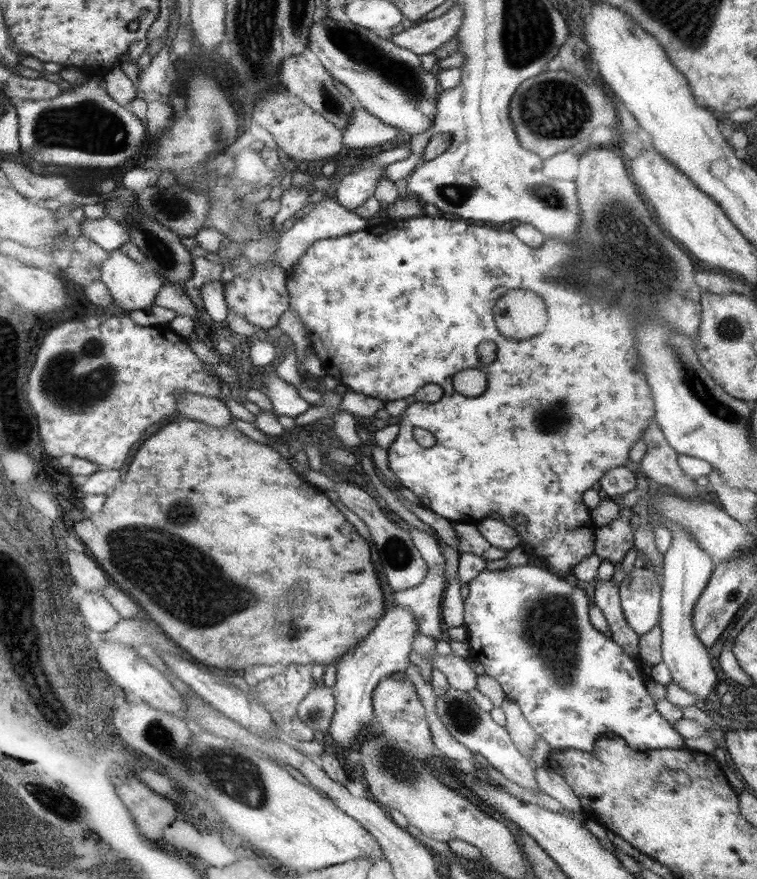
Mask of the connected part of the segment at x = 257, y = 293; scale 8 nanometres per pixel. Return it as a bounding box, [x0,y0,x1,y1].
[224,265,289,330]

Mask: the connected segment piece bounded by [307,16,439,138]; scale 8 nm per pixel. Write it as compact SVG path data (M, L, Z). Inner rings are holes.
M325 16L321 24L314 23L309 28L307 49L319 59L332 79L341 82L351 91L360 108L377 116L383 124L389 124L391 128L399 130L400 135L406 134L408 138L417 136L431 126L439 93L435 71L425 72L415 54L394 46L385 38L385 34L375 34L372 30L352 24L349 20L333 20Z

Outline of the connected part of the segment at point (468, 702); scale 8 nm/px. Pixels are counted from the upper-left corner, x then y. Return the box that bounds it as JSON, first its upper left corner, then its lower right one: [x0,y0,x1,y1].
[435,687,539,791]

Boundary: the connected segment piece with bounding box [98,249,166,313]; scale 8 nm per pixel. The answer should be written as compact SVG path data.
M117 249L108 254L109 257L101 263L98 279L107 287L113 299L109 313L149 310L166 279L155 272L145 272L139 263Z

